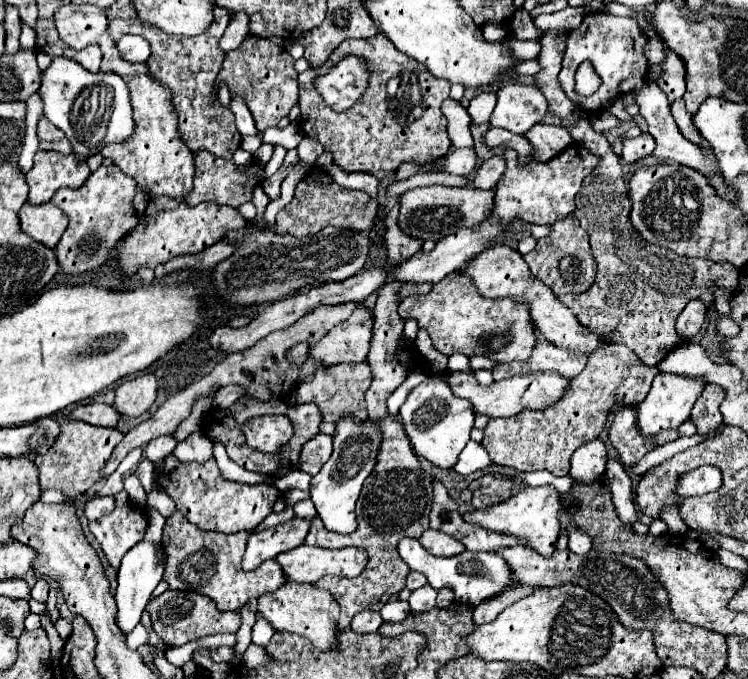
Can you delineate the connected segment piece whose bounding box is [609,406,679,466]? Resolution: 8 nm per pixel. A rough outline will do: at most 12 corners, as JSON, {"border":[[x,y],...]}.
{"border":[[635,406],[615,414],[609,440],[621,462],[635,466],[653,446],[678,438],[677,430],[643,436]]}

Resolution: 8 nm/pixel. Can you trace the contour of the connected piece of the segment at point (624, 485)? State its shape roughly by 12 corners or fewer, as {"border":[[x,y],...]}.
{"border":[[617,460],[607,462],[615,512],[623,524],[637,518],[633,482]]}

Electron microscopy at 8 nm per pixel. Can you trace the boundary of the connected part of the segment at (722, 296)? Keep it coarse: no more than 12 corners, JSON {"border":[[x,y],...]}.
{"border":[[719,288],[715,293],[715,307],[719,314],[730,317],[731,292]]}

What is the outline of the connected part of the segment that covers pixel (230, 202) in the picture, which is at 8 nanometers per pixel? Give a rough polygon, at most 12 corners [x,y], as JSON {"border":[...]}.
{"border":[[203,150],[195,154],[189,206],[237,208],[263,180],[259,164],[239,168]]}

